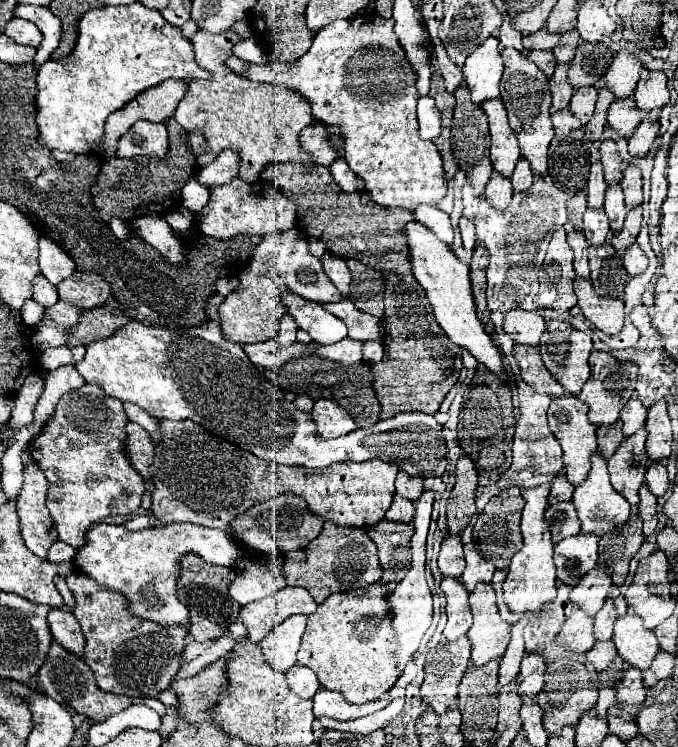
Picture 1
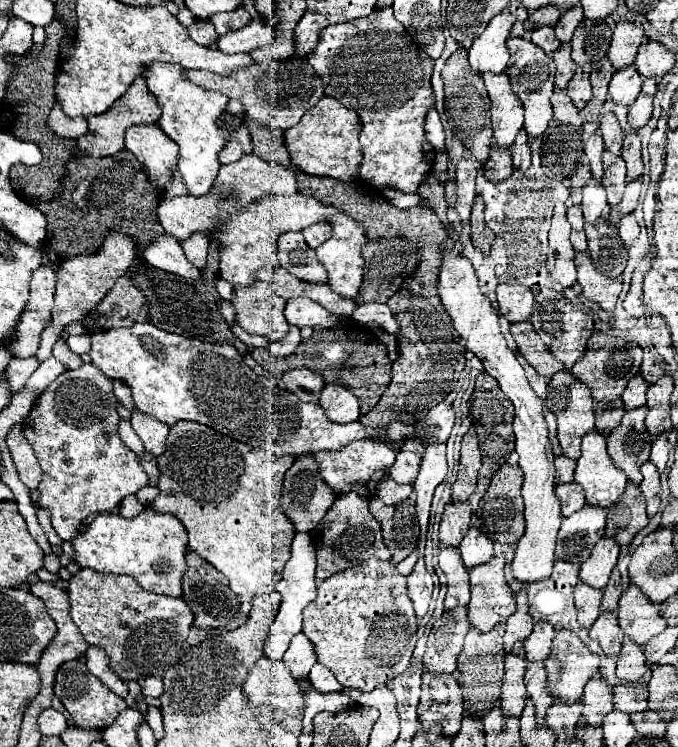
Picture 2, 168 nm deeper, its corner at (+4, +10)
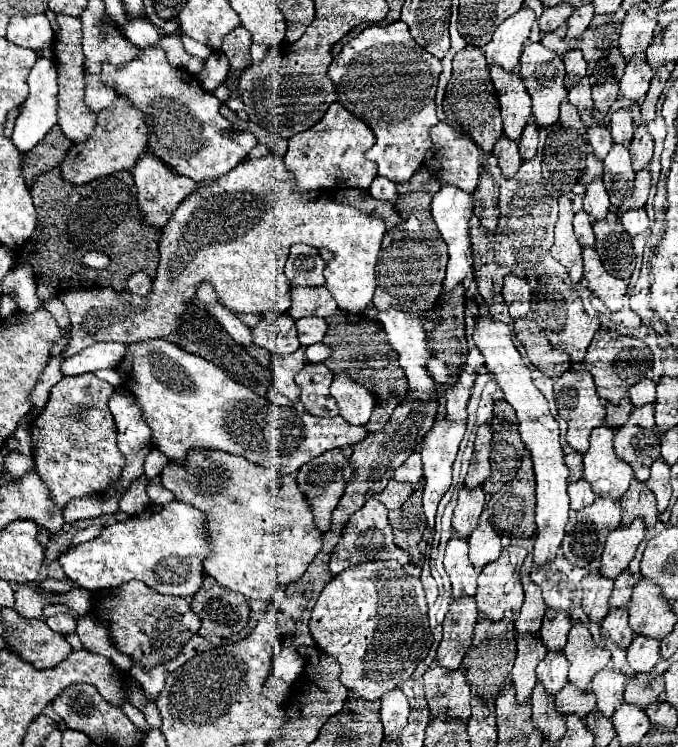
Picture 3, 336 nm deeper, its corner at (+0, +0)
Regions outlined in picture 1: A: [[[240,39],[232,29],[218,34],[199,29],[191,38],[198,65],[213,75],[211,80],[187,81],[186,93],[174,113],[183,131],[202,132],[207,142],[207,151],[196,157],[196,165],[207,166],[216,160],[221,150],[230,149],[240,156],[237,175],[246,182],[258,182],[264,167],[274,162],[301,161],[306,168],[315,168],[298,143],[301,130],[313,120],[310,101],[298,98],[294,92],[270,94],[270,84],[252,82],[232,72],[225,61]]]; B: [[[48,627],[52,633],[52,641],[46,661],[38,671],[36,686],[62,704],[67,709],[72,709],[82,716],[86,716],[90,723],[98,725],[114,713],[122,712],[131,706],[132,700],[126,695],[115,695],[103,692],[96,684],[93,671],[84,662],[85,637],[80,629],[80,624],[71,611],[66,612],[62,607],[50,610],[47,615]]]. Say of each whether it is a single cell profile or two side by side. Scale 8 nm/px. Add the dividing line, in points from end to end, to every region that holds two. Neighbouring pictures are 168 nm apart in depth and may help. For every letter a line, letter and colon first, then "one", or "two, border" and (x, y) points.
A: one
B: two, border (53, 643), (61, 645), (67, 651), (82, 658)

